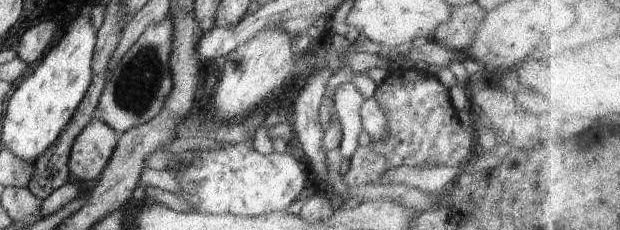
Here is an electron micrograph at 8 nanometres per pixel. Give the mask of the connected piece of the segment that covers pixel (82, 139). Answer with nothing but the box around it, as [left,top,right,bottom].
[68,120,118,183]

